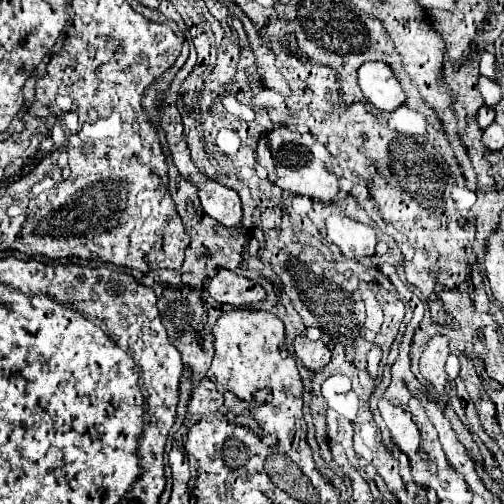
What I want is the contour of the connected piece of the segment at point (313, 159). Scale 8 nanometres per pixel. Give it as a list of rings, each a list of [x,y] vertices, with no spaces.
[[[263,136],[259,140],[259,146],[257,146],[257,158],[259,158],[259,164],[263,168],[267,168],[269,172],[269,180],[279,186],[281,190],[289,190],[291,194],[301,194],[301,196],[309,196],[313,200],[319,200],[319,202],[331,202],[337,192],[339,192],[339,176],[333,172],[333,160],[331,160],[331,154],[327,152],[327,148],[317,142],[317,140],[309,140],[309,142],[303,142],[299,144],[299,158],[295,158],[295,164],[293,166],[287,166],[287,164],[281,164],[281,172],[277,170],[277,164],[271,156],[271,150],[267,146],[267,138]]]

